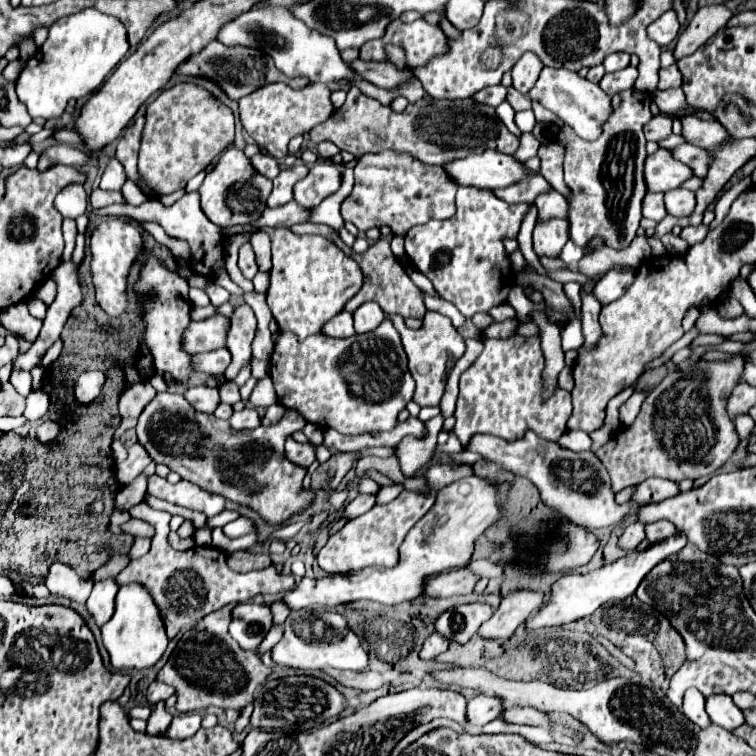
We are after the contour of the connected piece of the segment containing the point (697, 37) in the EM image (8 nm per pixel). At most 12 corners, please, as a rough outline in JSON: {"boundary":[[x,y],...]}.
{"boundary":[[725,5],[701,7],[679,35],[675,59],[705,45],[733,13]]}

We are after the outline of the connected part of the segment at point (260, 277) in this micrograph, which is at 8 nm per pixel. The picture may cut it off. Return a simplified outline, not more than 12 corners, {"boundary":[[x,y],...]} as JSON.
{"boundary":[[258,271],[252,279],[256,292],[265,294],[269,273]]}

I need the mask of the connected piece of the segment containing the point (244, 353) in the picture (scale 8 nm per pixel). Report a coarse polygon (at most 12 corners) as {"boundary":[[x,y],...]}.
{"boundary":[[239,303],[229,317],[225,347],[231,363],[223,377],[235,379],[251,359],[257,319],[249,305]]}

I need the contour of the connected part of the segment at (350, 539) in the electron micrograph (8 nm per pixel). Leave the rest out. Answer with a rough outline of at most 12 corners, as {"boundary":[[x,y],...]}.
{"boundary":[[471,465],[427,473],[431,495],[403,491],[345,523],[317,553],[327,573],[397,565],[407,531],[437,489]]}

